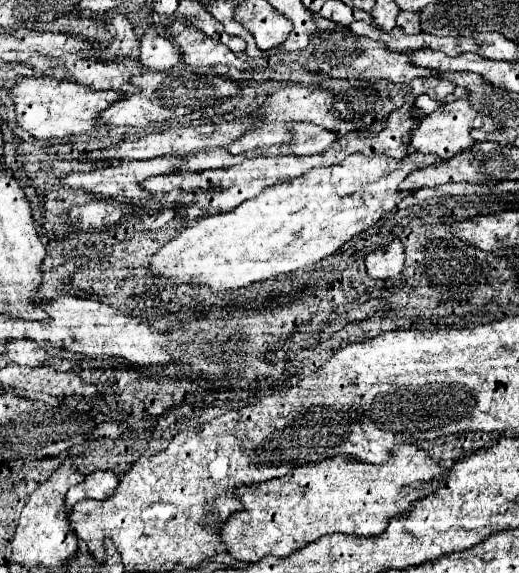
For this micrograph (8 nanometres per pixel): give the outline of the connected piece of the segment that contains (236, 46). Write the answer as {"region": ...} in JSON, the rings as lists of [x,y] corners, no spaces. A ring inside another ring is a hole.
{"region":[[[221,32],[221,34],[219,34],[219,42],[227,44],[235,54],[243,52],[243,50],[245,50],[245,46],[247,46],[247,42],[245,42],[245,40],[241,40],[241,38],[237,38],[237,36],[229,36],[229,34],[225,34],[225,32]]]}

